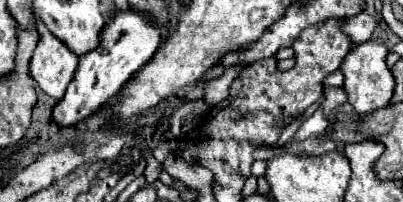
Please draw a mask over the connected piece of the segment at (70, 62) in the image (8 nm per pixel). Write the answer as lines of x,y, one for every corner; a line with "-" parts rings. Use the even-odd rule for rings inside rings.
38,27
40,41
30,61
30,75
38,87
54,99
62,99
68,83
74,77
78,55
68,49
46,27

